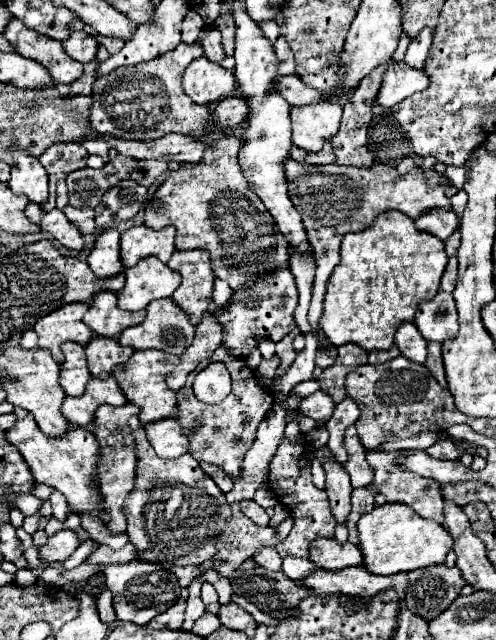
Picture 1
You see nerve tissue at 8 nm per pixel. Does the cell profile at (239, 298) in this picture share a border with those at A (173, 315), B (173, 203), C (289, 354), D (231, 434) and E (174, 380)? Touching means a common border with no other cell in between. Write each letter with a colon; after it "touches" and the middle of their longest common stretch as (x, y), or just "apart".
A: apart
B: touches (260, 277)
C: touches (285, 336)
D: touches (231, 354)
E: touches (220, 326)

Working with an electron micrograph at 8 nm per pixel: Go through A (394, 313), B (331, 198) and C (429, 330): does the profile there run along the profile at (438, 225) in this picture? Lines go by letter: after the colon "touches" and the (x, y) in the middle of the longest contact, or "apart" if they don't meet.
A: touches (427, 231)
B: touches (431, 208)
C: apart

